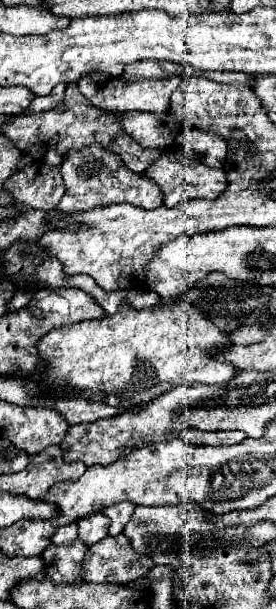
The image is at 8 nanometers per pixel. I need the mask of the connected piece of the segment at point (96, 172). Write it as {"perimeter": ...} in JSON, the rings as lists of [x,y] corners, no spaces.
{"perimeter":[[[87,146],[63,158],[61,176],[65,182],[65,194],[61,202],[57,204],[57,210],[65,214],[83,212],[83,210],[99,208],[99,206],[111,206],[119,202],[137,204],[137,206],[161,206],[163,204],[163,192],[159,190],[155,182],[151,182],[149,178],[143,178],[141,174],[131,174],[113,152],[107,152],[99,146]]]}

